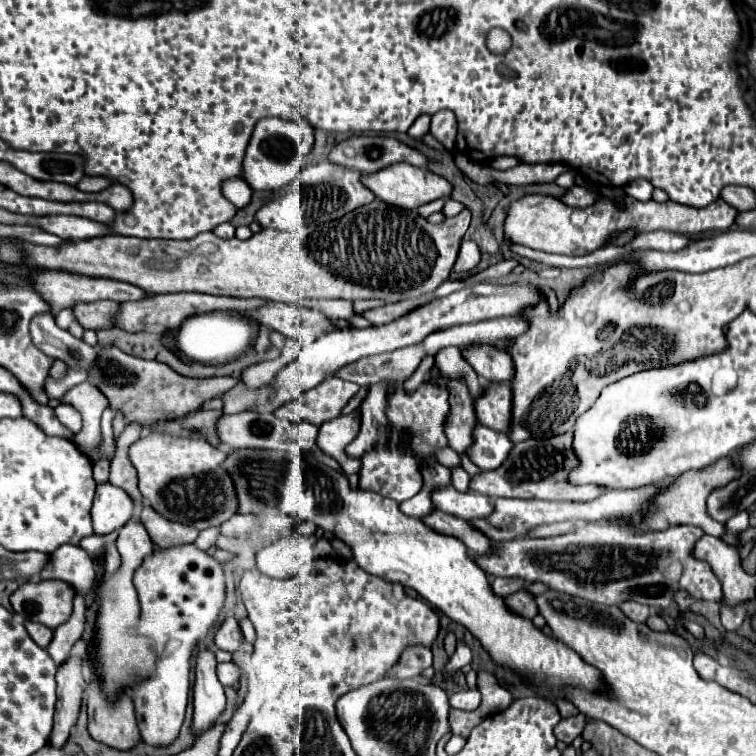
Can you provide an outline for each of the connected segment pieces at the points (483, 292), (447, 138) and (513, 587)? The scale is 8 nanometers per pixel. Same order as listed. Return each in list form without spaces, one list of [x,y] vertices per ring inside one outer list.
[[[479,283],[475,287],[465,287],[457,293],[451,293],[441,299],[433,299],[429,303],[423,303],[409,311],[407,315],[379,325],[379,327],[363,327],[363,329],[341,329],[335,333],[329,333],[315,341],[311,347],[303,349],[301,355],[297,357],[295,363],[283,367],[279,375],[275,377],[275,401],[267,405],[267,409],[255,409],[255,411],[273,411],[275,407],[293,401],[299,397],[299,393],[319,385],[321,381],[329,379],[333,371],[339,367],[353,363],[365,355],[377,355],[377,353],[387,353],[395,349],[403,349],[409,345],[421,343],[429,333],[453,327],[453,325],[463,325],[463,323],[477,323],[485,319],[495,319],[495,317],[507,317],[507,315],[521,315],[523,309],[531,309],[539,305],[541,301],[547,301],[547,291],[537,287],[537,285],[491,285],[491,283]]]
[[[439,111],[431,115],[431,133],[441,141],[445,148],[452,151],[457,137],[457,119],[451,111]]]
[[[495,577],[493,581],[491,581],[491,587],[493,587],[493,591],[497,593],[497,595],[501,595],[501,597],[507,597],[507,595],[511,595],[511,593],[515,593],[515,591],[519,591],[519,589],[523,589],[523,587],[527,587],[529,583],[525,581],[525,579],[519,579],[519,577]]]

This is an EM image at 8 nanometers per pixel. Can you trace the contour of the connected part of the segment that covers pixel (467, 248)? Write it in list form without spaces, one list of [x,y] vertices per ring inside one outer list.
[[[463,241],[459,257],[457,257],[457,263],[455,263],[455,271],[457,273],[471,271],[471,269],[475,269],[477,263],[479,263],[479,249],[477,249],[477,245],[473,241]]]

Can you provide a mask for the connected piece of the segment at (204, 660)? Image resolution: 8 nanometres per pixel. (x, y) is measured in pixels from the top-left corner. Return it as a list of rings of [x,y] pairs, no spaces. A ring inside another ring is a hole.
[[[203,651],[197,657],[197,679],[193,685],[193,721],[191,733],[201,735],[207,731],[225,709],[225,689],[215,673],[217,661],[213,651]]]

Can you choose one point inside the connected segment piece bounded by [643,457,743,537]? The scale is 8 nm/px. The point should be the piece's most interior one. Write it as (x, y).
(686, 503)

